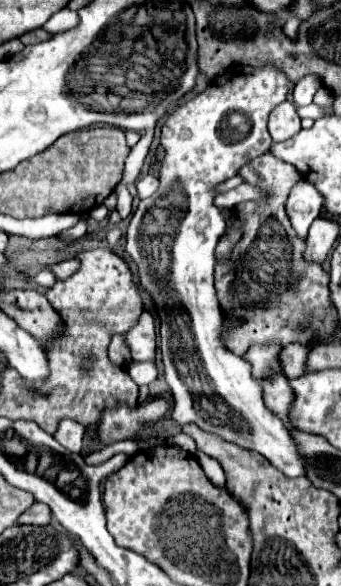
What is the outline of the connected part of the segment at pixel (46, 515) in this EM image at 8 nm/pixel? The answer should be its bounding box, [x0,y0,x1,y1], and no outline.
[16,502,50,526]

